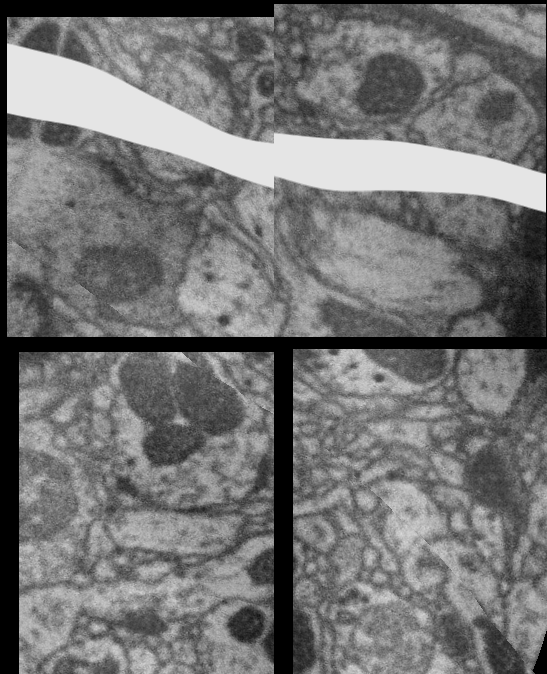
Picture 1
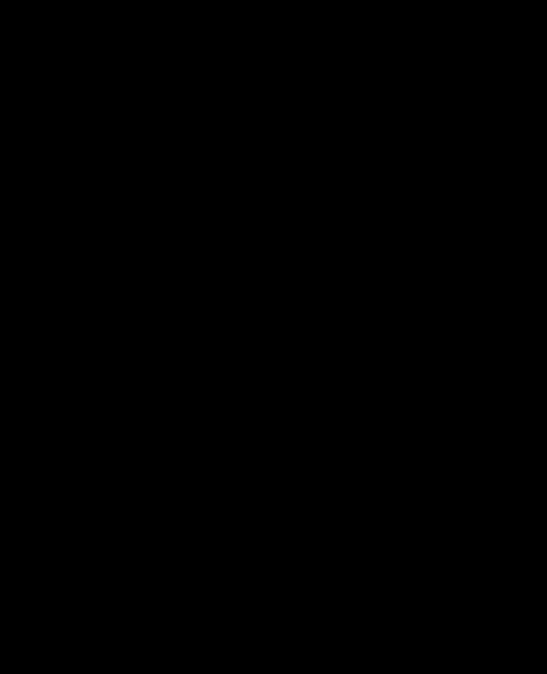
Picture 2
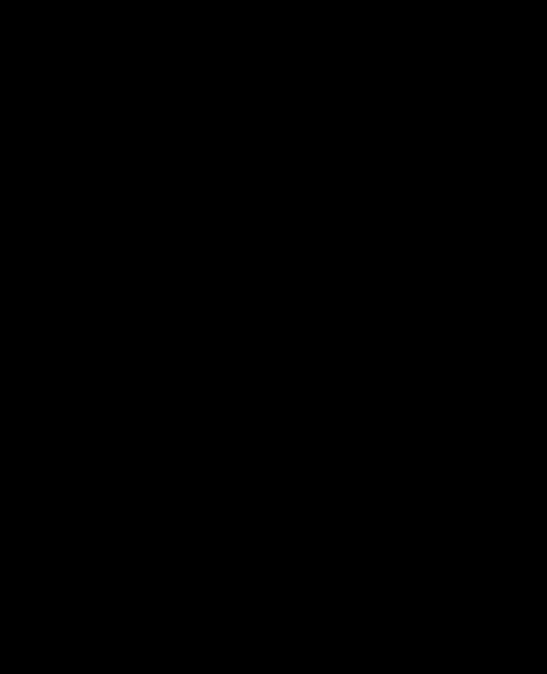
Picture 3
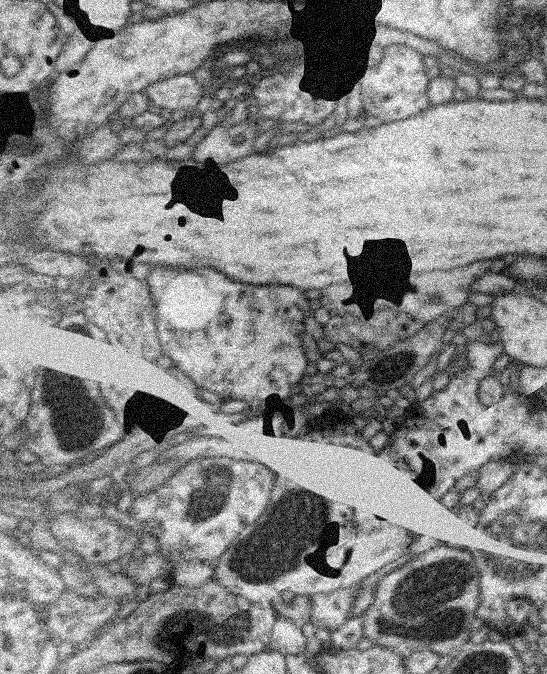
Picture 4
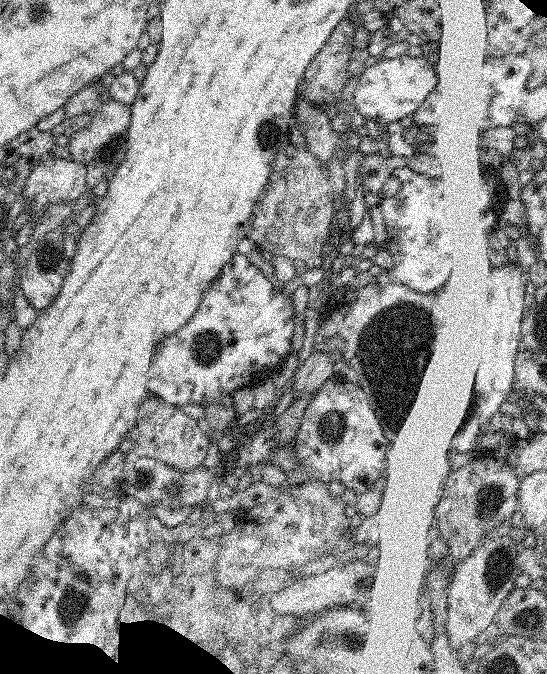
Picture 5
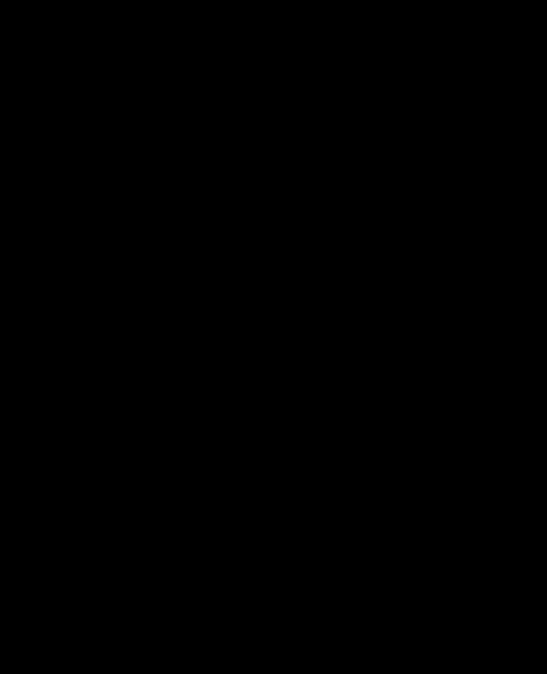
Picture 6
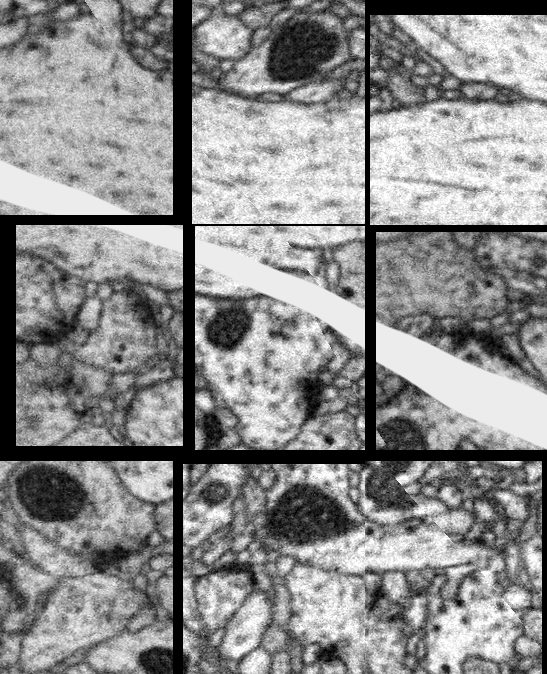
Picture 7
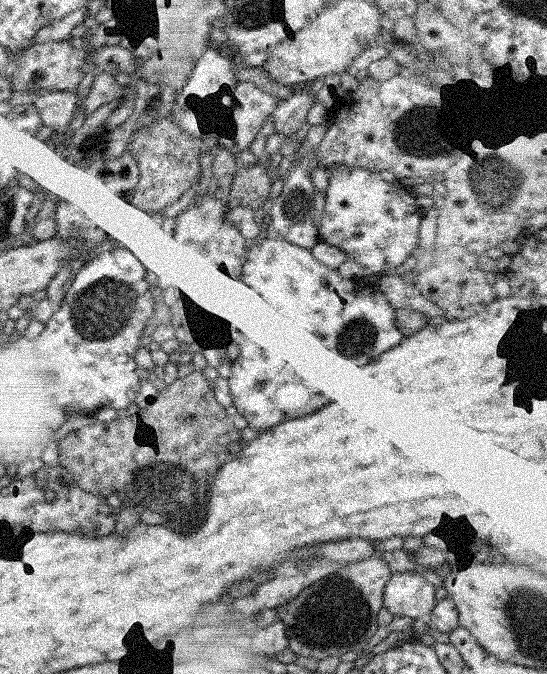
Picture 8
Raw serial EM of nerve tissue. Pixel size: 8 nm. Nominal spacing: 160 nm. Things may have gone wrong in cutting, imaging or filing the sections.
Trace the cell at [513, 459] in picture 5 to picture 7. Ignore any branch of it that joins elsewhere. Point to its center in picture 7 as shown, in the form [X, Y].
[256, 669]

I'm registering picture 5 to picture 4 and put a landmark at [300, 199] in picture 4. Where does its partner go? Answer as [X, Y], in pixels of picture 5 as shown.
[140, 256]

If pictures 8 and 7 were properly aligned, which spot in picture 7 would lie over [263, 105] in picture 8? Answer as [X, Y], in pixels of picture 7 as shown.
[217, 581]

